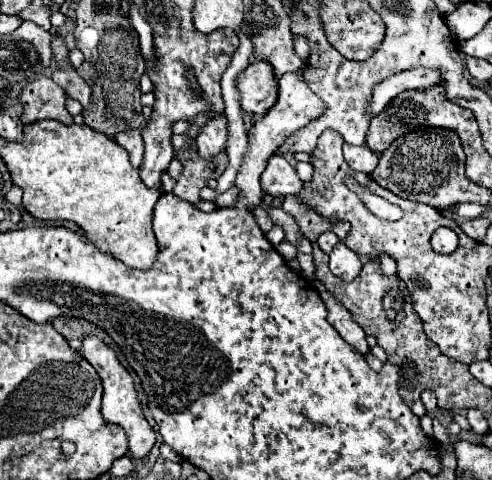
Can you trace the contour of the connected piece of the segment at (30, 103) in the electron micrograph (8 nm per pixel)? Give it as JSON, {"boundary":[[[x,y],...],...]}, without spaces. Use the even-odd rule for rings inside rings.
{"boundary":[[[46,76],[32,80],[20,94],[20,104],[24,106],[24,114],[20,116],[24,124],[40,122],[40,120],[58,120],[62,124],[74,124],[72,116],[64,106],[64,90]]]}

